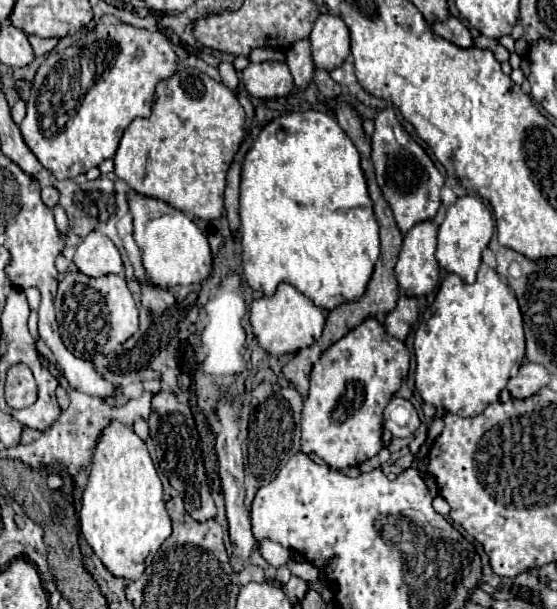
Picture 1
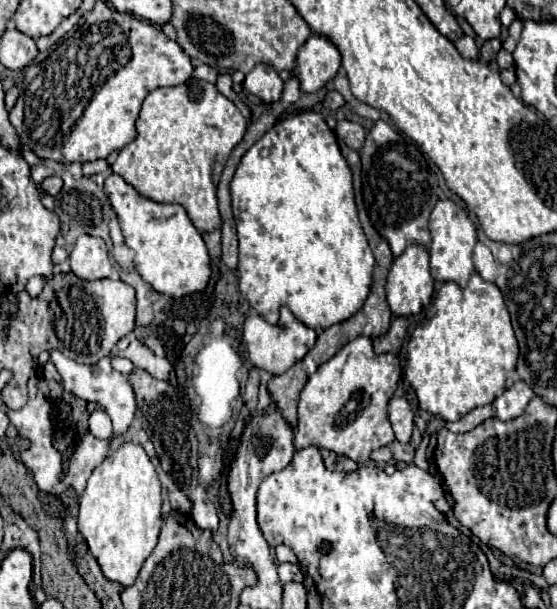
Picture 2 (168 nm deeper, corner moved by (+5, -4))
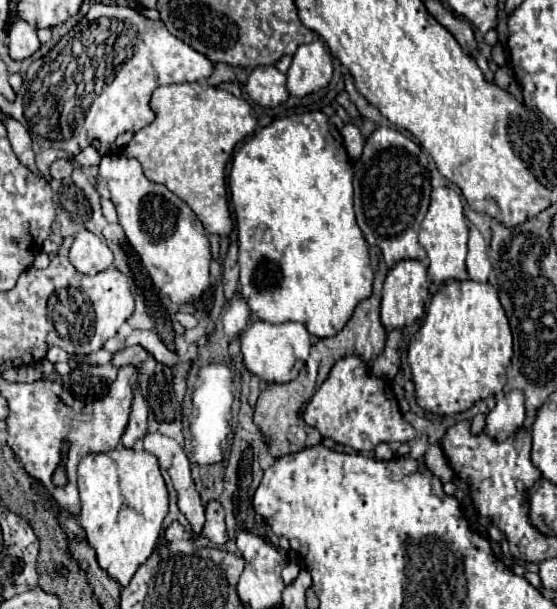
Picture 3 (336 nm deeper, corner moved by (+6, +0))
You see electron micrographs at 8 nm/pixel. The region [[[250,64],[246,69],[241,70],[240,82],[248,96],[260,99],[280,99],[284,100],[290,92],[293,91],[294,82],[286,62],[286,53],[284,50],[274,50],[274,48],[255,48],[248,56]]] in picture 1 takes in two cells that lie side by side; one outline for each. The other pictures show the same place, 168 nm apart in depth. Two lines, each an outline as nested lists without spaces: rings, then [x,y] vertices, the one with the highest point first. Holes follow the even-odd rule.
[[[255,48],[248,56],[250,62],[256,64],[260,62],[286,62],[286,53],[284,50],[274,50],[274,48]]]
[[[250,62],[241,73],[240,82],[248,96],[284,100],[294,88],[290,69],[285,62]]]

